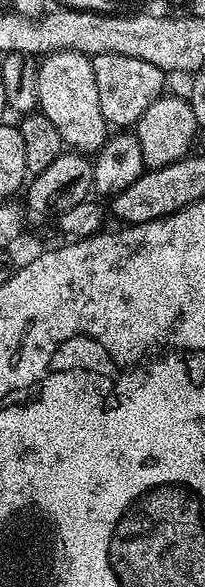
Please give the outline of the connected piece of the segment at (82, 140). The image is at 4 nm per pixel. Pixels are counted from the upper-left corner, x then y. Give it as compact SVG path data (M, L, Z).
M57 51L39 63L38 110L53 121L64 144L75 153L94 153L109 137L109 124L97 105L97 81L93 81L91 59L76 51Z

